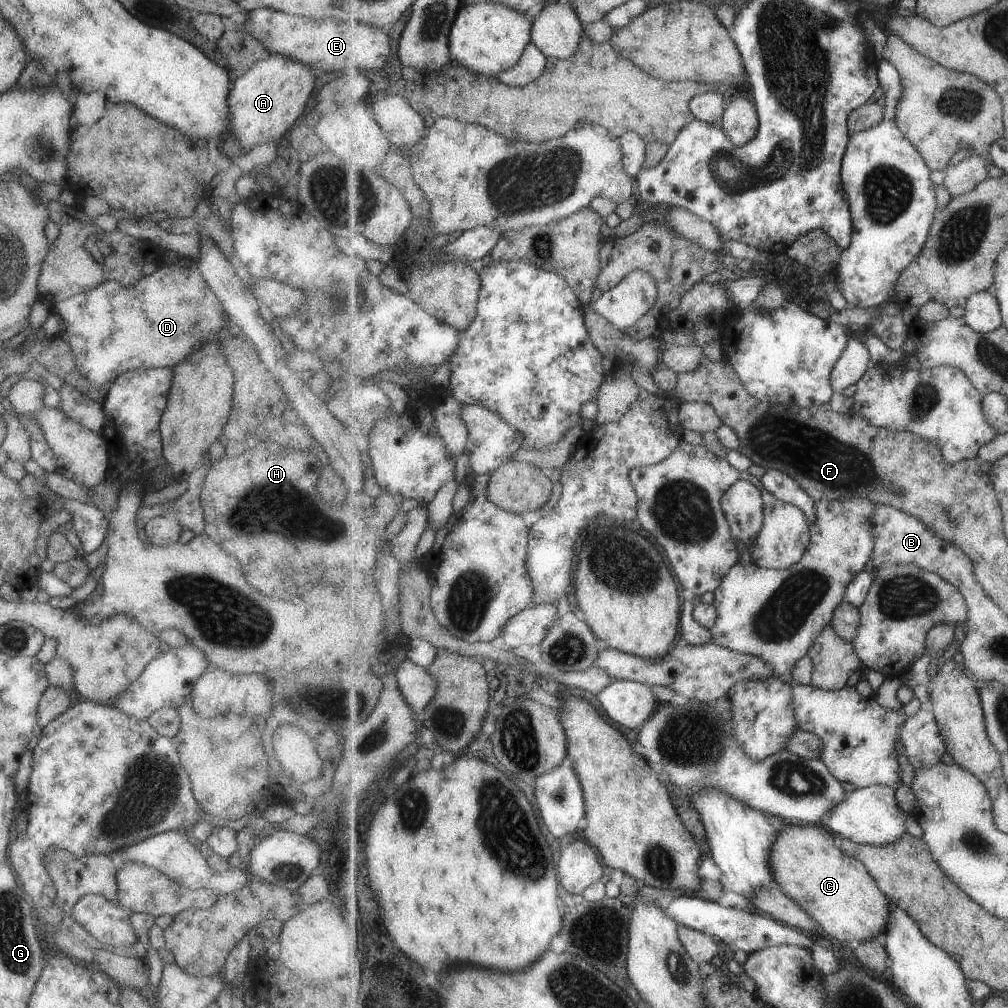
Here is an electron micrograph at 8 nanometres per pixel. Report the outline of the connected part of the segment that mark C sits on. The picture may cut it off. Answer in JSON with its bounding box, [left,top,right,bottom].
[771,822,891,946]

